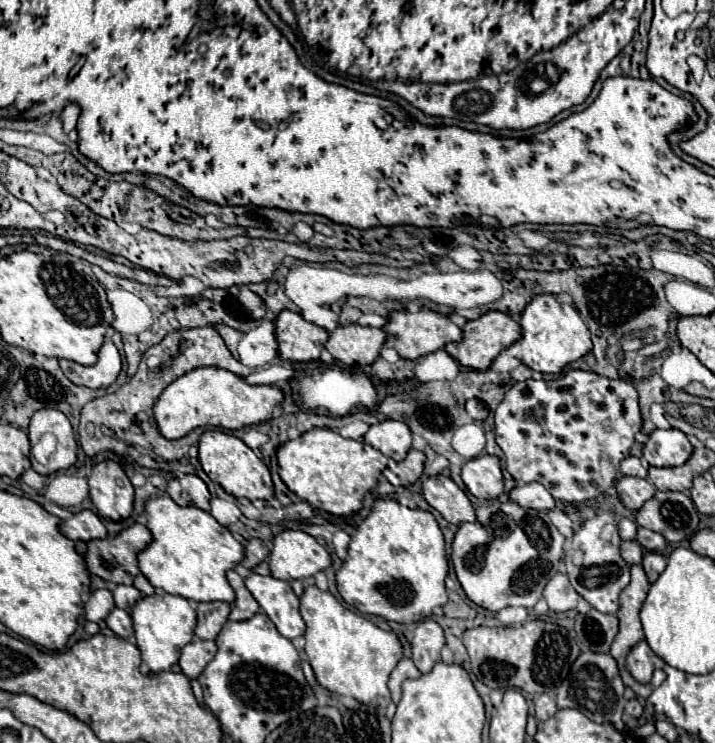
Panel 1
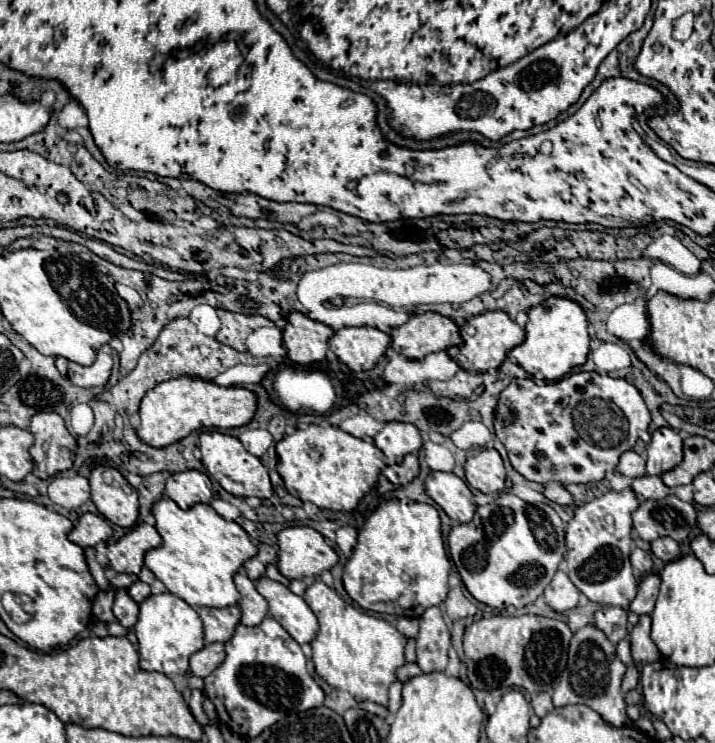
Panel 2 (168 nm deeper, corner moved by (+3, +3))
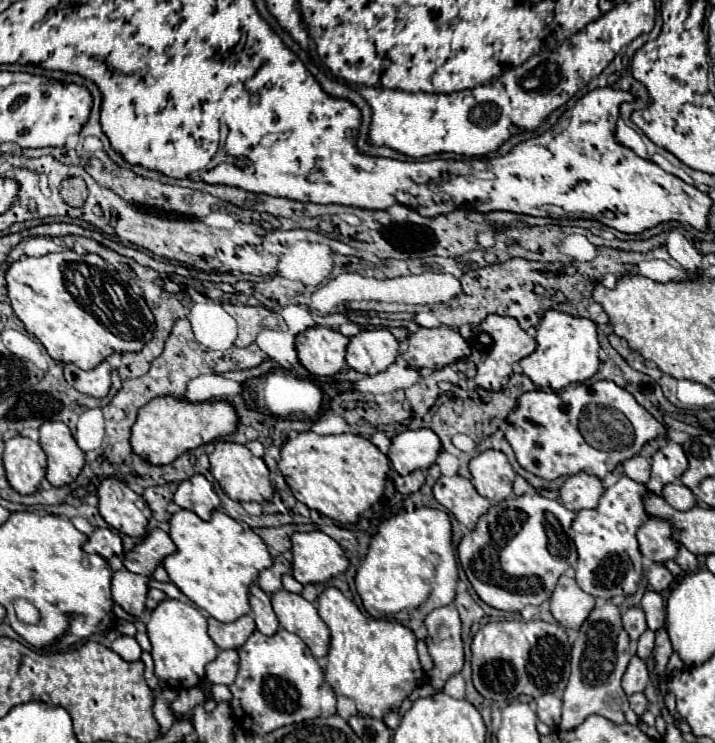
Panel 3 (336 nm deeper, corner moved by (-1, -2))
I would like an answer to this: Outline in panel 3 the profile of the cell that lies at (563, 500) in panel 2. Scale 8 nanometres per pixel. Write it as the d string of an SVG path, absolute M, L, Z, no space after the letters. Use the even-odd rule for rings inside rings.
M578 473L568 477L568 481L560 487L560 501L570 511L594 509L602 493L604 493L604 487L600 479L586 473Z

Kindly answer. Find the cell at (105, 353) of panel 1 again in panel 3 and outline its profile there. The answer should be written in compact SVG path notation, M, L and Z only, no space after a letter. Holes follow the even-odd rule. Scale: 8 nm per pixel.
M102 361L96 369L90 369L90 371L84 371L72 363L66 363L64 365L64 377L66 381L78 389L80 393L86 393L86 395L92 395L92 397L106 397L108 391L110 391L110 373L112 373L112 367Z

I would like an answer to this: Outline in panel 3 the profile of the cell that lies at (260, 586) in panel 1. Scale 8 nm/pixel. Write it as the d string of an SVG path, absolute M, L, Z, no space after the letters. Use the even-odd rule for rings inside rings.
M284 589L276 591L270 599L278 621L286 631L296 633L308 645L314 657L328 653L330 631L310 601Z

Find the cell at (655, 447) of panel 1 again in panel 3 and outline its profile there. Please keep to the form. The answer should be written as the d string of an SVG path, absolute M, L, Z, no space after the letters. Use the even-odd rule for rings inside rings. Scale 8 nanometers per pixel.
M668 439L668 443L652 455L652 477L646 483L648 491L658 495L664 485L672 483L674 479L680 479L686 467L688 467L688 461L686 461L684 449L672 439Z

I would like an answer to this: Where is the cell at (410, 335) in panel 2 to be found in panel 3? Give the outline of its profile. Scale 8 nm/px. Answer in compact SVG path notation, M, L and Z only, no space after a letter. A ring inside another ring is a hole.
M420 327L416 333L408 335L408 349L402 353L402 359L410 367L430 367L442 369L458 359L470 357L470 347L462 335L452 327L426 329Z

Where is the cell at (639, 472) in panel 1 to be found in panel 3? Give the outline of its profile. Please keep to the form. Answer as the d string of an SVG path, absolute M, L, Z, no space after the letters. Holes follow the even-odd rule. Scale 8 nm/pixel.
M634 455L634 457L626 459L622 463L622 467L624 467L624 473L638 483L646 483L650 479L650 463L642 455Z

